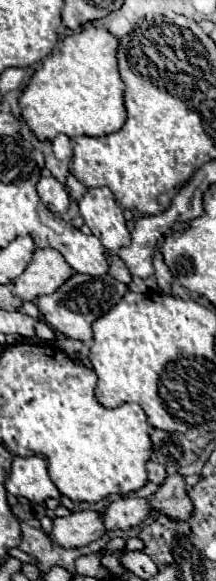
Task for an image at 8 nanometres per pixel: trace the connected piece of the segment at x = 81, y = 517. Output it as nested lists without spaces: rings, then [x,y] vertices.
[[[81,511],[71,513],[63,519],[53,519],[53,529],[49,533],[49,539],[55,547],[75,549],[85,547],[97,539],[101,539],[105,533],[101,513],[95,511]]]

